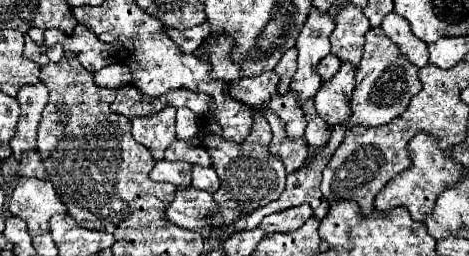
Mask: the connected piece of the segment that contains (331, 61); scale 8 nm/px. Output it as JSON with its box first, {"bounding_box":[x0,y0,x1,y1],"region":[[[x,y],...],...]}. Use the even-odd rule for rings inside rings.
{"bounding_box":[317,55,341,81],"region":[[[327,55],[325,59],[319,61],[319,65],[317,65],[317,73],[321,75],[323,81],[327,81],[327,79],[331,79],[331,75],[337,73],[339,65],[341,65],[341,61],[339,61],[335,55]]]}

